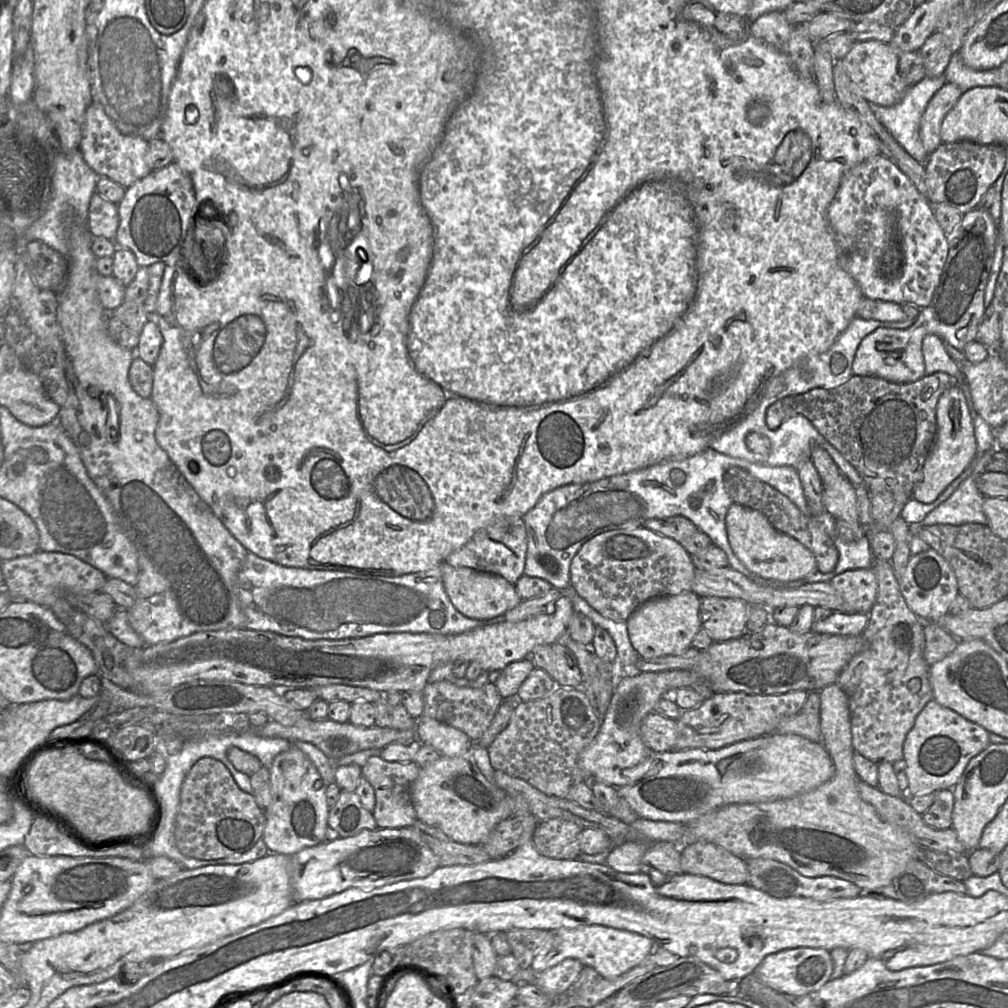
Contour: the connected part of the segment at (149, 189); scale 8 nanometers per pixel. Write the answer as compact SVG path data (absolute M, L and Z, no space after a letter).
M172 162L125 188L117 208L119 225L114 239L116 246L132 251L139 267L149 267L157 262L171 264L179 257L190 223L196 216L192 179L176 162Z

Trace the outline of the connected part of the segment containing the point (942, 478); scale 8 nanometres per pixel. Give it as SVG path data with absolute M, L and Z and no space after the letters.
M961 386L944 392L936 410L936 436L925 460L922 477L917 483L913 498L921 503L934 502L941 493L963 473L977 453L973 421Z

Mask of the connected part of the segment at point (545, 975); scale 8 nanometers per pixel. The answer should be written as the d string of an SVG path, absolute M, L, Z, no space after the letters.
M567 958L535 975L534 983L548 996L560 997L576 981L583 968L579 960Z

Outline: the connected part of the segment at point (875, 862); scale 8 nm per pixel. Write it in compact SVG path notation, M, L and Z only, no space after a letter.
M836 684L819 691L822 745L828 751L835 773L831 779L806 793L784 799L758 803L736 803L723 806L684 824L687 827L683 842L707 841L743 859L768 858L780 861L807 877L834 876L849 881L861 889L885 886L900 874L906 865L918 859L921 846L904 829L884 821L875 808L865 802L856 788L857 775L852 757L850 713L848 699Z

